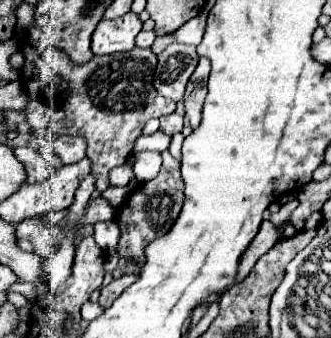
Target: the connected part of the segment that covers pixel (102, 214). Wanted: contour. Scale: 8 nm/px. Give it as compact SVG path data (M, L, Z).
M95 197L83 215L83 223L93 225L97 221L111 221L111 217L113 217L113 207L109 205L109 201L105 201L103 197Z

